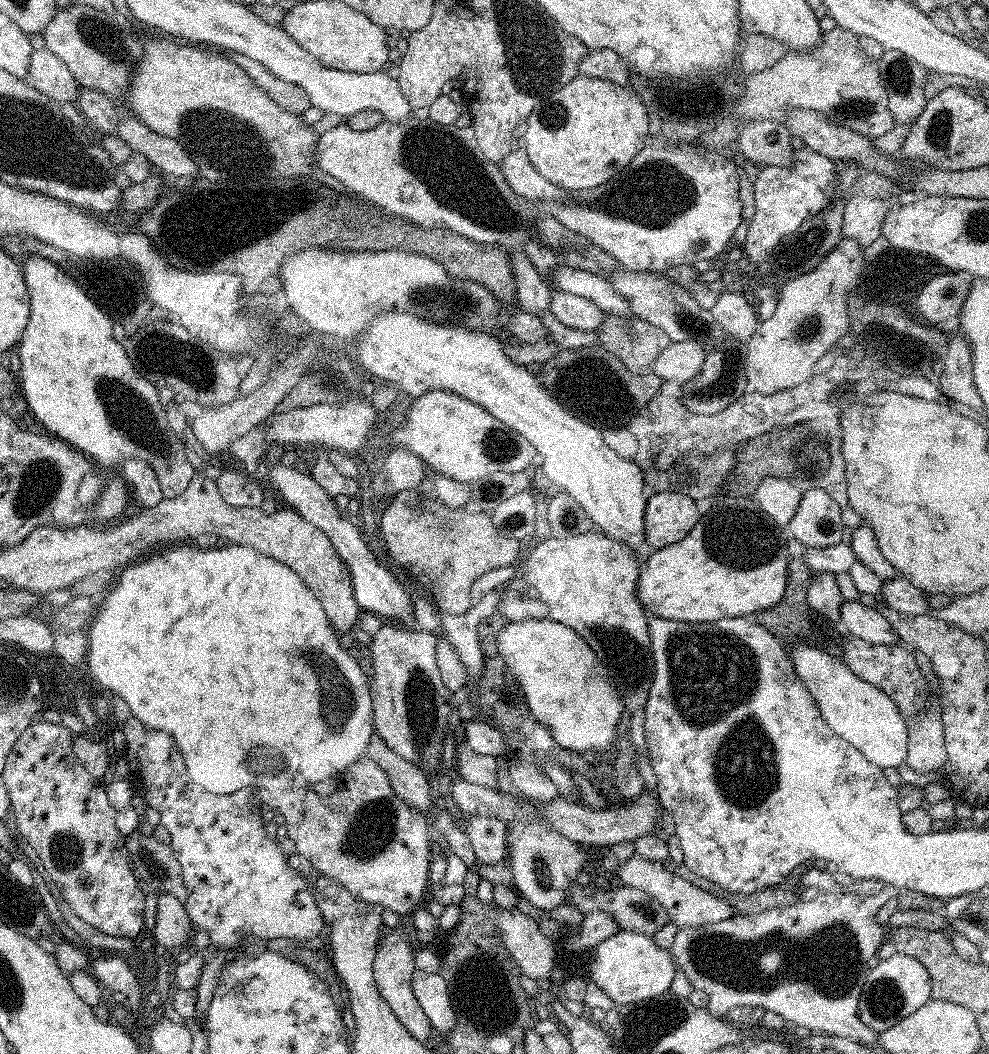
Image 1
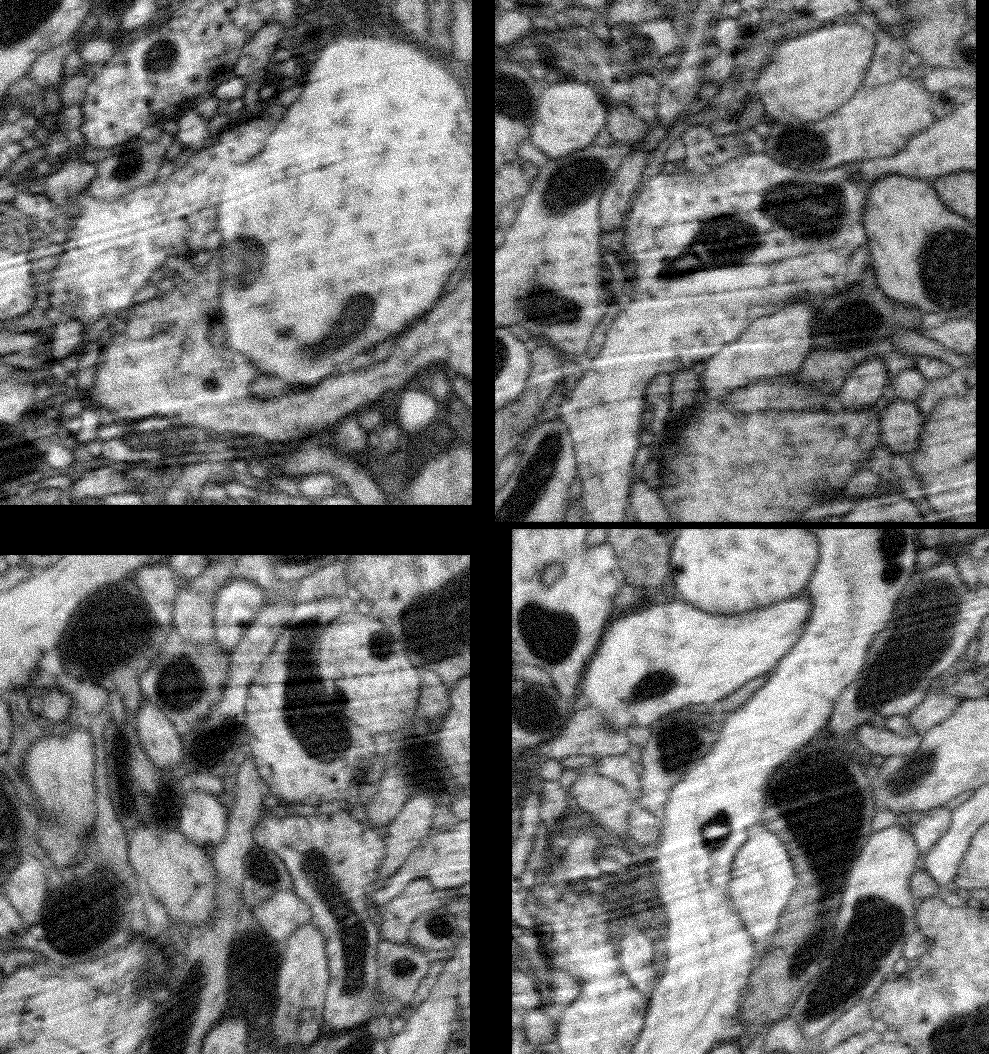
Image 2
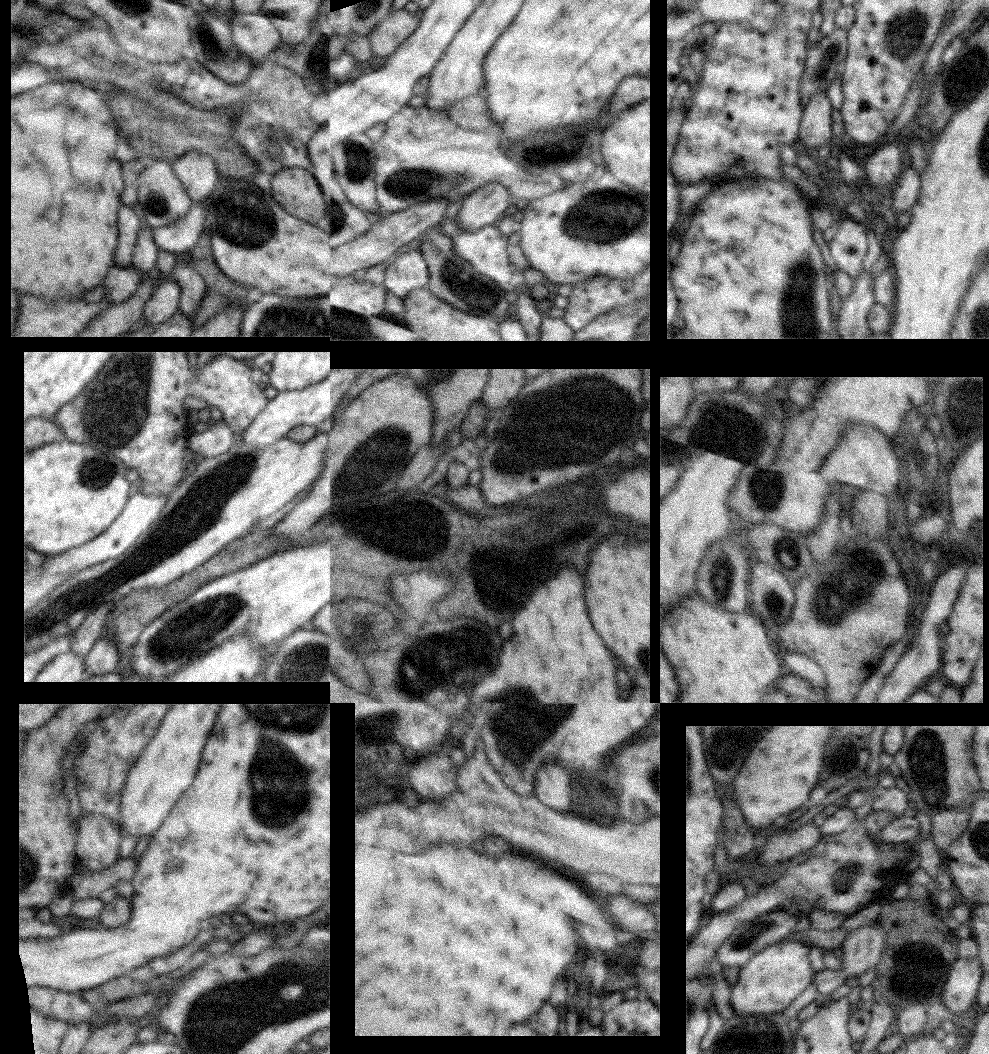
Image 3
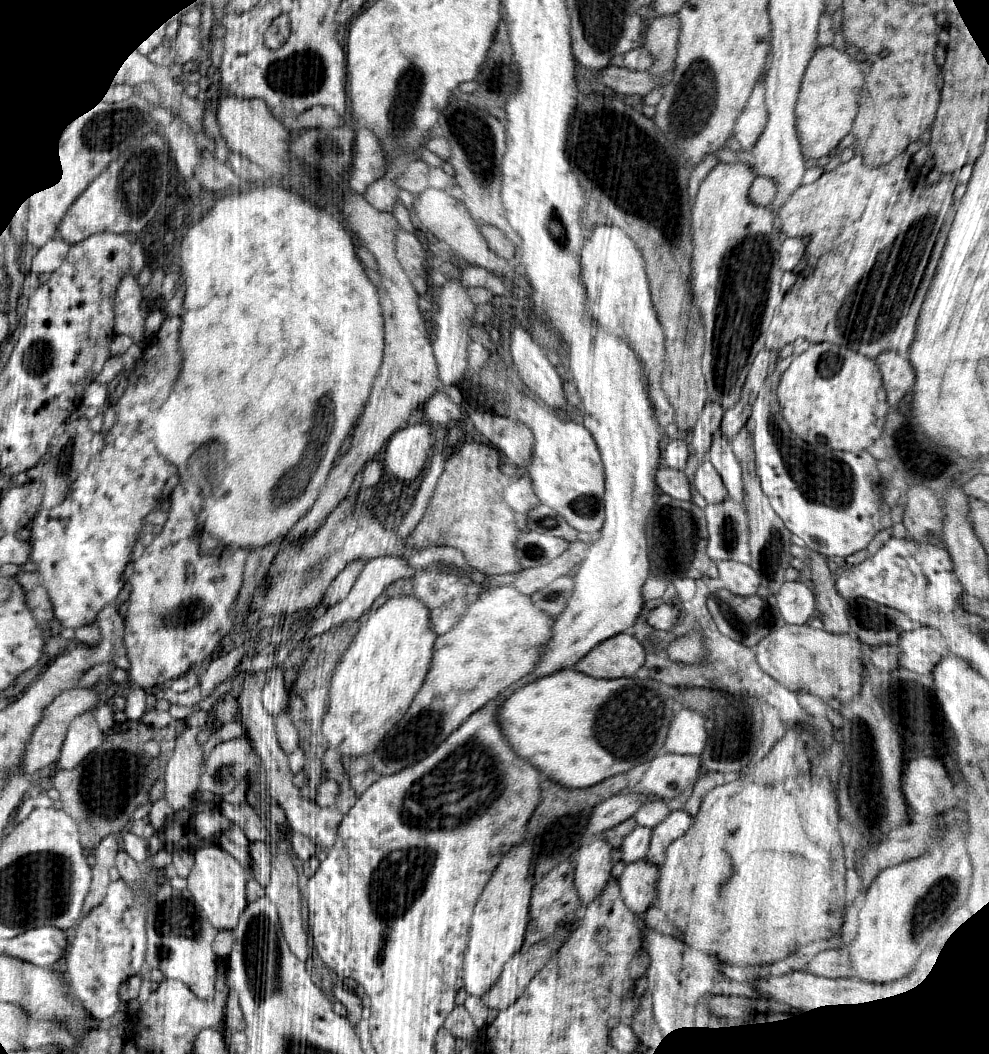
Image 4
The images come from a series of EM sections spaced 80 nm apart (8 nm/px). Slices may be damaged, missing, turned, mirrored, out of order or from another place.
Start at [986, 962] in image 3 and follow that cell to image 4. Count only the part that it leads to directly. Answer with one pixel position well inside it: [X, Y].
[47, 738]

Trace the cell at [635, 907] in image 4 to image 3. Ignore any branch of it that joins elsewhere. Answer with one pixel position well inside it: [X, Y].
[119, 284]

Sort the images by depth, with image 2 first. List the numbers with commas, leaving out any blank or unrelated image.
2, 4, 1, 3

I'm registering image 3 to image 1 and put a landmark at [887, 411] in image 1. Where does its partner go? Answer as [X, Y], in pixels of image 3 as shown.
[62, 92]

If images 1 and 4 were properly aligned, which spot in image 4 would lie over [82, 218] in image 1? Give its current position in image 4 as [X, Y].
[554, 31]

